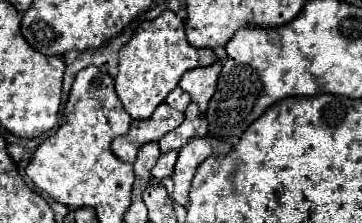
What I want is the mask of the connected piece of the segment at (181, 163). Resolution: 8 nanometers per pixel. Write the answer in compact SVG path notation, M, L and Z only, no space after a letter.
M199 137L199 139L189 139L189 143L179 151L179 159L175 163L175 191L173 191L173 201L179 205L187 205L187 195L191 187L191 179L195 175L195 169L211 155L217 153L229 153L231 145L213 137Z

